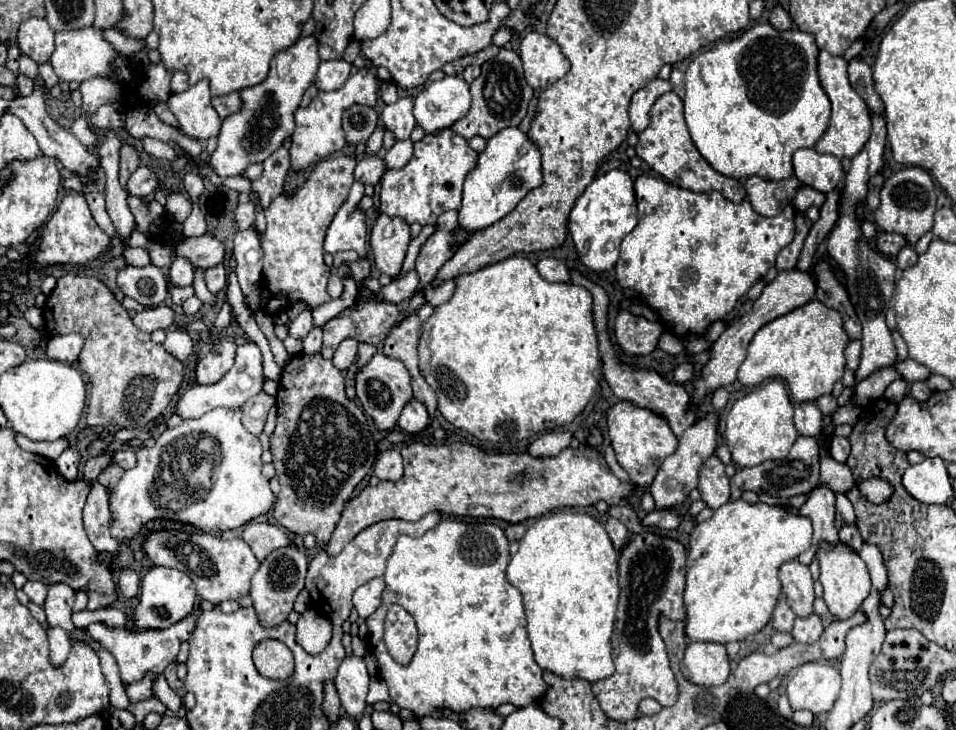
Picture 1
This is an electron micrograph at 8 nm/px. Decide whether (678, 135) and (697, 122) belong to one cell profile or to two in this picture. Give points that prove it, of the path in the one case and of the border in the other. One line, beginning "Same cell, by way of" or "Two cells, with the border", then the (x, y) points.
Two cells, with the border (686, 121), (692, 141), (694, 141), (694, 145), (702, 154), (702, 157), (718, 173), (742, 181)

